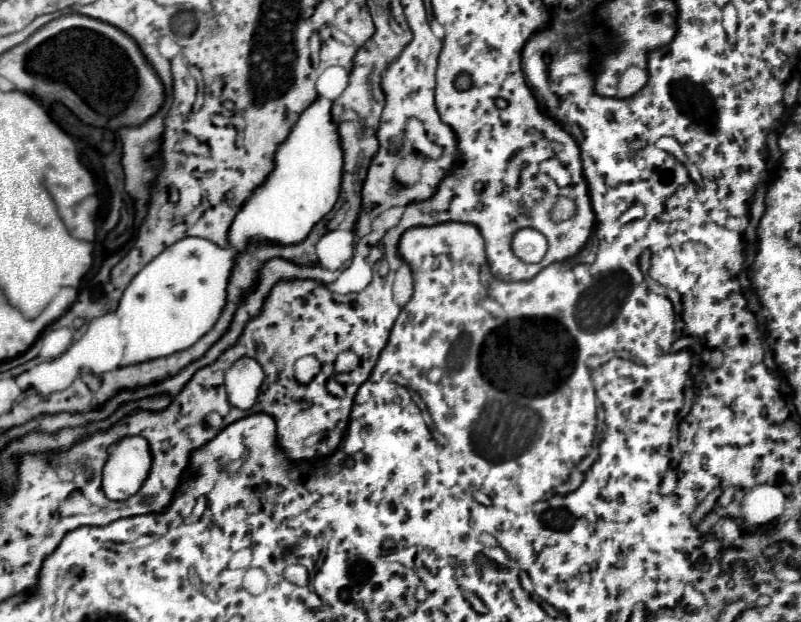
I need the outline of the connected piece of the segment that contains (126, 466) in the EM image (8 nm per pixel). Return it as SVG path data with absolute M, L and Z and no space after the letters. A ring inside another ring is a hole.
M127 436L108 448L111 482L103 484L143 484L151 468L149 444L141 436Z

